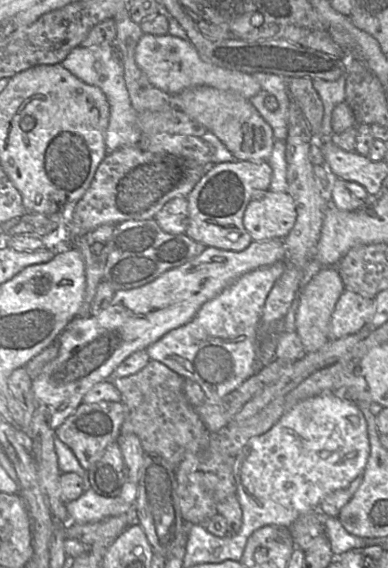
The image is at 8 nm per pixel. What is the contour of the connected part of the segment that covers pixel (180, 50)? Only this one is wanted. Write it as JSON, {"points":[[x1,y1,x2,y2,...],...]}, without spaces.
{"points":[[143,33,135,48,135,61,152,85,169,94,178,94,196,86,210,86,250,99,261,90,261,85,252,74,207,63,200,58,189,40,168,33,165,35]]}

